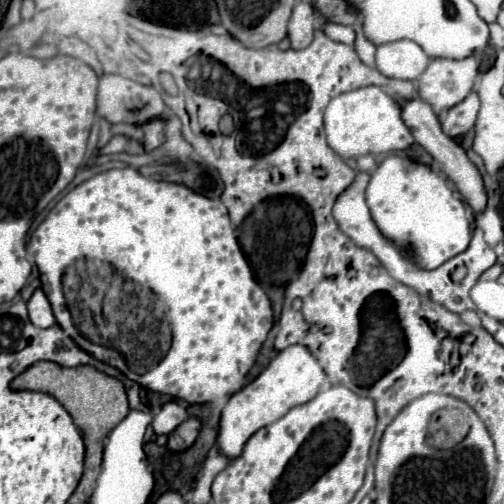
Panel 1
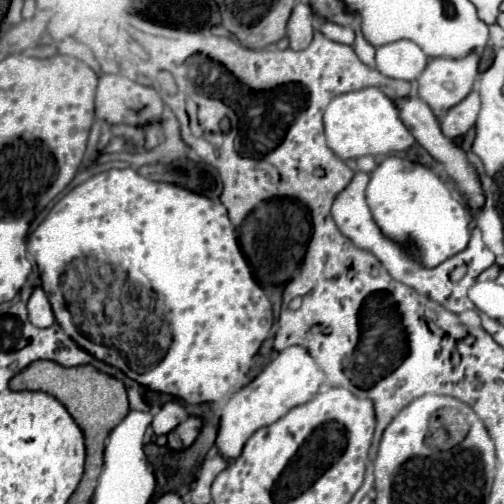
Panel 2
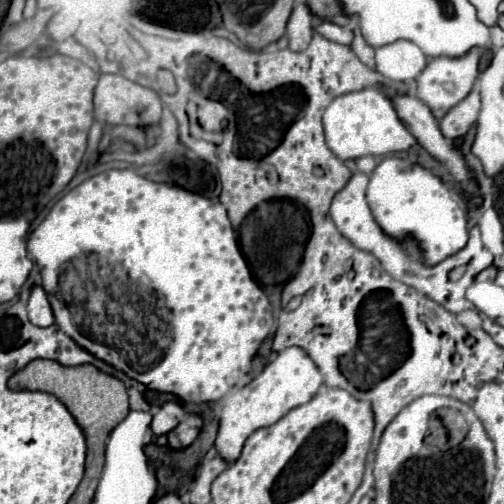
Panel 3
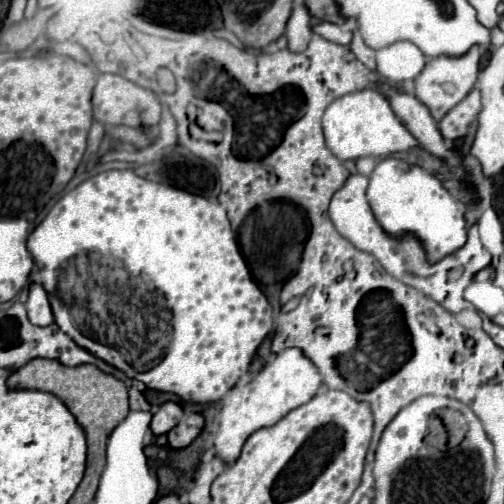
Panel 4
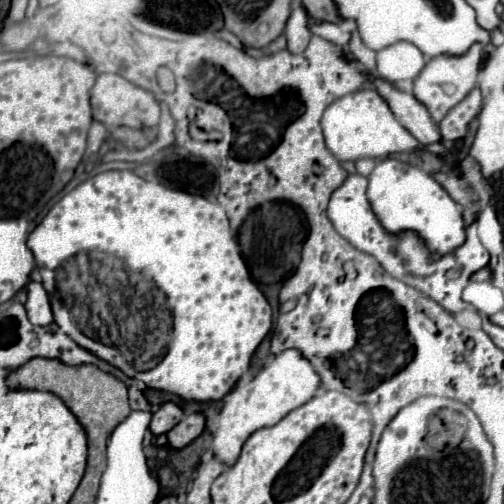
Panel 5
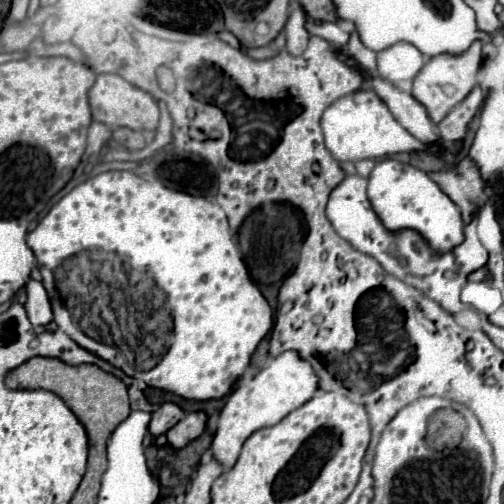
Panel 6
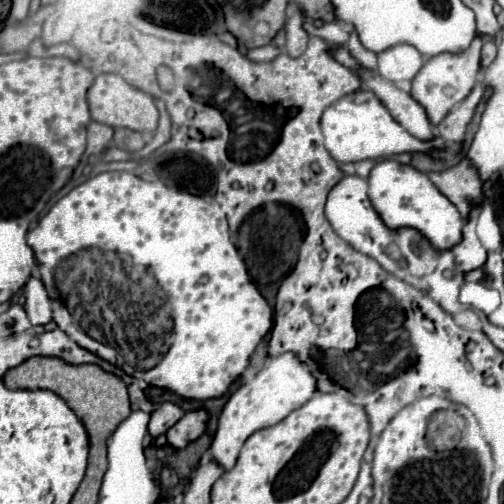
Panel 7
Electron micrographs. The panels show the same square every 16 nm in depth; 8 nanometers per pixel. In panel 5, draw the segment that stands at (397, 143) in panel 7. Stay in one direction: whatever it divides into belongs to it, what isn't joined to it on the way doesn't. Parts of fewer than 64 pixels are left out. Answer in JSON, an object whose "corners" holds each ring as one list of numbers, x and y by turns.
{"corners":[[364,88,334,100,322,116,322,130,328,150,342,162,384,158,396,152,410,152,420,146,420,142,394,118,388,102,374,88]]}

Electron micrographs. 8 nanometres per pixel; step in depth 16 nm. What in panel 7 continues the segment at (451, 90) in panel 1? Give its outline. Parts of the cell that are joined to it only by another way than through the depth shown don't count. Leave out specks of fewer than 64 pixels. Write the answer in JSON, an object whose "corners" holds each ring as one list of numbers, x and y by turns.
{"corners":[[476,38,470,44,470,48,466,48,460,54,440,54,440,56,434,56,416,74,416,78,412,82,412,98,418,100,420,104,424,104,432,124,440,124,442,118,456,106,456,102,462,102,470,94,470,90,474,88,476,74,478,74,478,68,480,68,482,44,484,42,480,38]]}

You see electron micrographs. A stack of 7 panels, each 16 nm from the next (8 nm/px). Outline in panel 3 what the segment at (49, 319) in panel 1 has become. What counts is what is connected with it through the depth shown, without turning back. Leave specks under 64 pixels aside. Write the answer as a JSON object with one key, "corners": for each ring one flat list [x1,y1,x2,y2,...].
{"corners":[[42,286,32,288,32,294,30,294,30,300,28,300,26,306,28,306,28,318,30,318,32,324,36,324,40,328,46,328,46,326,54,324,52,308,50,308,48,296,42,290]]}

